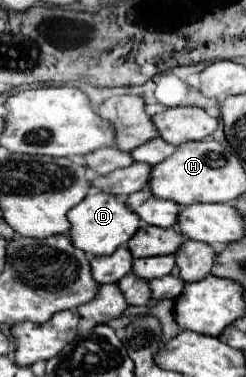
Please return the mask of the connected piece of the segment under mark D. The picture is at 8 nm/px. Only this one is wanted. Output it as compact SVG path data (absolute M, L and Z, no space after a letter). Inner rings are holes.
M102 191L86 195L76 207L68 211L70 221L70 241L76 249L82 249L88 255L112 255L120 245L128 243L128 239L138 231L140 217L134 215L126 203L120 203L114 195L106 195Z

